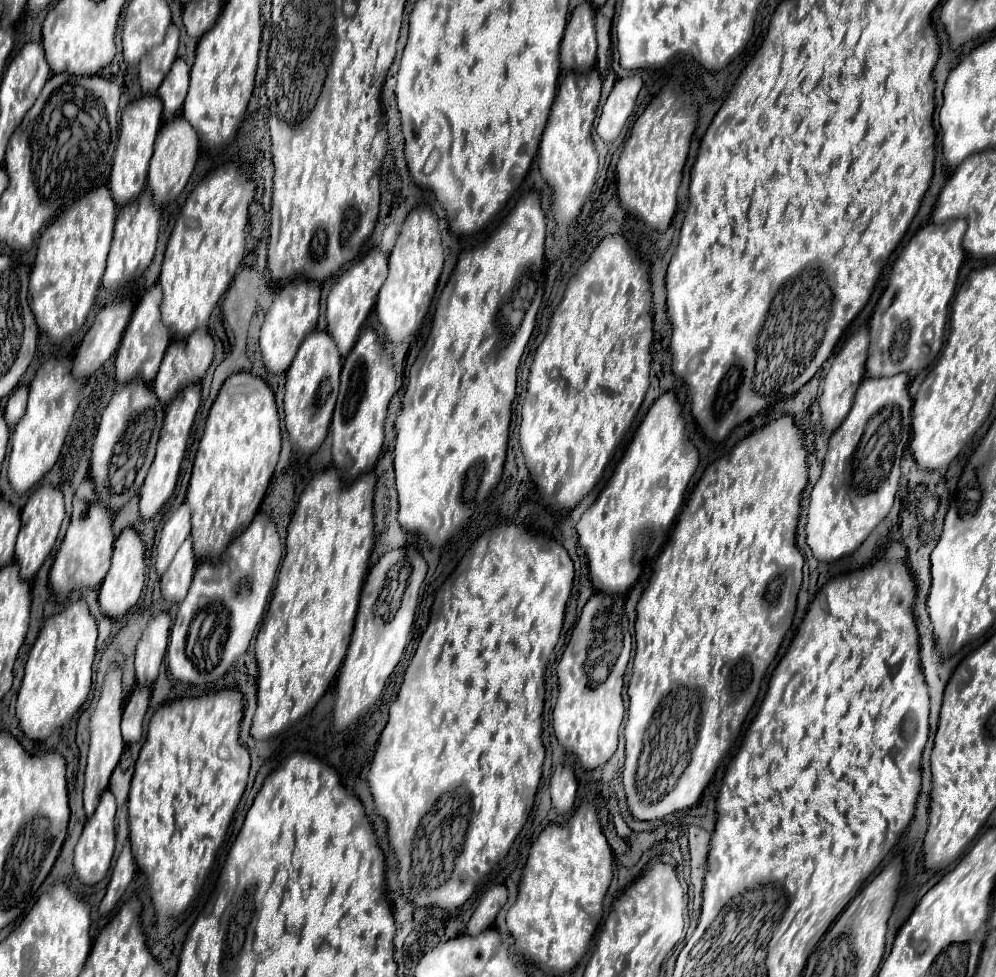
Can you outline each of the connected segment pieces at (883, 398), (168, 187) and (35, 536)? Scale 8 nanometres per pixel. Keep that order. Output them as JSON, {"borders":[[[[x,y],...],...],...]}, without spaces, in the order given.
{"borders":[[[[898,373],[894,377],[880,377],[880,379],[866,377],[864,383],[860,383],[860,391],[856,391],[852,411],[830,437],[822,475],[810,493],[808,525],[806,525],[808,547],[812,549],[818,561],[830,563],[856,551],[872,533],[872,529],[892,509],[894,495],[898,491],[898,481],[900,481],[902,451],[910,439],[912,399],[908,395],[908,385],[910,385],[908,373]]],[[[176,115],[176,119],[172,119],[172,123],[164,123],[160,127],[160,135],[156,137],[154,155],[150,159],[148,189],[152,191],[156,205],[166,205],[182,193],[182,189],[186,187],[186,183],[194,171],[196,159],[198,159],[196,131],[192,131],[192,125],[182,115]]],[[[48,483],[40,485],[22,509],[22,529],[20,529],[18,541],[16,541],[16,563],[20,565],[20,577],[24,581],[32,579],[36,575],[36,571],[40,569],[40,565],[44,563],[44,559],[50,555],[54,541],[58,537],[62,519],[64,519],[62,491]]]]}

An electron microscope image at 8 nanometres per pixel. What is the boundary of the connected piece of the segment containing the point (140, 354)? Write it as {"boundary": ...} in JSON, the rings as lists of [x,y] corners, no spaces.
{"boundary":[[[158,285],[148,289],[144,297],[140,299],[138,307],[132,313],[132,319],[124,331],[124,337],[120,341],[120,347],[116,351],[116,381],[128,383],[134,377],[140,377],[142,381],[150,383],[156,377],[156,371],[160,367],[160,361],[164,357],[164,351],[170,343],[170,331],[164,327],[160,319],[160,303],[162,303],[162,291]]]}

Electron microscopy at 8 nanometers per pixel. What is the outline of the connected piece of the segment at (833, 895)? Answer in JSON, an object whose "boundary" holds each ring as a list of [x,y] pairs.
{"boundary":[[[890,543],[890,545],[886,545],[886,547],[888,547],[888,551],[886,551],[886,555],[884,555],[882,559],[878,559],[878,561],[874,561],[872,565],[866,565],[866,567],[862,567],[862,569],[858,569],[858,571],[846,575],[846,577],[840,577],[840,581],[838,581],[838,579],[832,579],[832,581],[828,581],[828,583],[820,589],[820,593],[818,593],[818,595],[814,597],[814,601],[808,605],[808,611],[806,611],[806,615],[804,615],[804,619],[802,619],[802,625],[798,627],[798,633],[796,633],[796,637],[792,639],[792,643],[790,643],[786,655],[784,655],[784,657],[780,659],[780,663],[776,665],[776,669],[774,669],[774,673],[772,673],[772,677],[770,677],[770,683],[768,683],[766,697],[764,697],[764,701],[762,701],[762,705],[760,705],[760,709],[758,709],[758,713],[756,713],[752,725],[748,727],[742,745],[738,747],[736,755],[732,757],[732,761],[730,761],[728,767],[726,767],[724,781],[722,781],[718,799],[716,799],[716,829],[714,829],[714,835],[712,835],[712,841],[710,841],[708,873],[706,873],[706,879],[704,879],[704,903],[702,903],[702,913],[700,913],[698,927],[696,927],[694,935],[692,935],[690,941],[684,945],[684,949],[680,951],[678,959],[688,959],[690,949],[698,943],[700,935],[704,935],[704,931],[710,927],[712,919],[716,919],[716,915],[720,913],[720,909],[722,909],[732,897],[744,893],[748,887],[752,887],[752,885],[756,885],[756,883],[770,883],[770,881],[774,881],[778,875],[784,875],[785,877],[783,887],[789,898],[789,903],[784,913],[786,913],[788,909],[794,909],[794,907],[800,909],[800,907],[806,907],[806,905],[808,905],[808,915],[812,915],[812,919],[808,919],[808,947],[814,947],[814,945],[818,943],[818,939],[824,935],[824,931],[830,927],[830,923],[844,911],[844,907],[846,907],[846,905],[852,901],[852,897],[858,893],[860,885],[870,877],[870,873],[880,865],[880,861],[882,861],[882,859],[888,855],[888,851],[896,845],[896,841],[898,841],[898,837],[902,835],[902,831],[908,827],[908,823],[910,823],[910,819],[912,819],[912,815],[914,815],[914,805],[916,805],[918,793],[920,793],[920,759],[922,759],[924,745],[926,745],[926,741],[928,741],[928,711],[930,711],[930,705],[928,705],[928,689],[926,689],[924,675],[922,675],[922,669],[920,669],[920,643],[918,643],[920,637],[918,637],[918,631],[916,631],[916,621],[914,621],[914,611],[912,611],[914,599],[916,599],[916,583],[912,581],[910,567],[908,567],[906,561],[904,561],[904,559],[906,559],[906,547],[904,547],[902,543]]]}

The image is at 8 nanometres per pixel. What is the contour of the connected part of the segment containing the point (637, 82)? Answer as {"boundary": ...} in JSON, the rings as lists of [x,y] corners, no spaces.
{"boundary":[[[640,75],[622,77],[614,83],[614,89],[606,99],[606,105],[602,109],[602,115],[600,115],[600,121],[596,127],[598,135],[606,143],[612,143],[620,135],[620,131],[624,129],[628,117],[634,111],[640,87],[642,87]]]}

